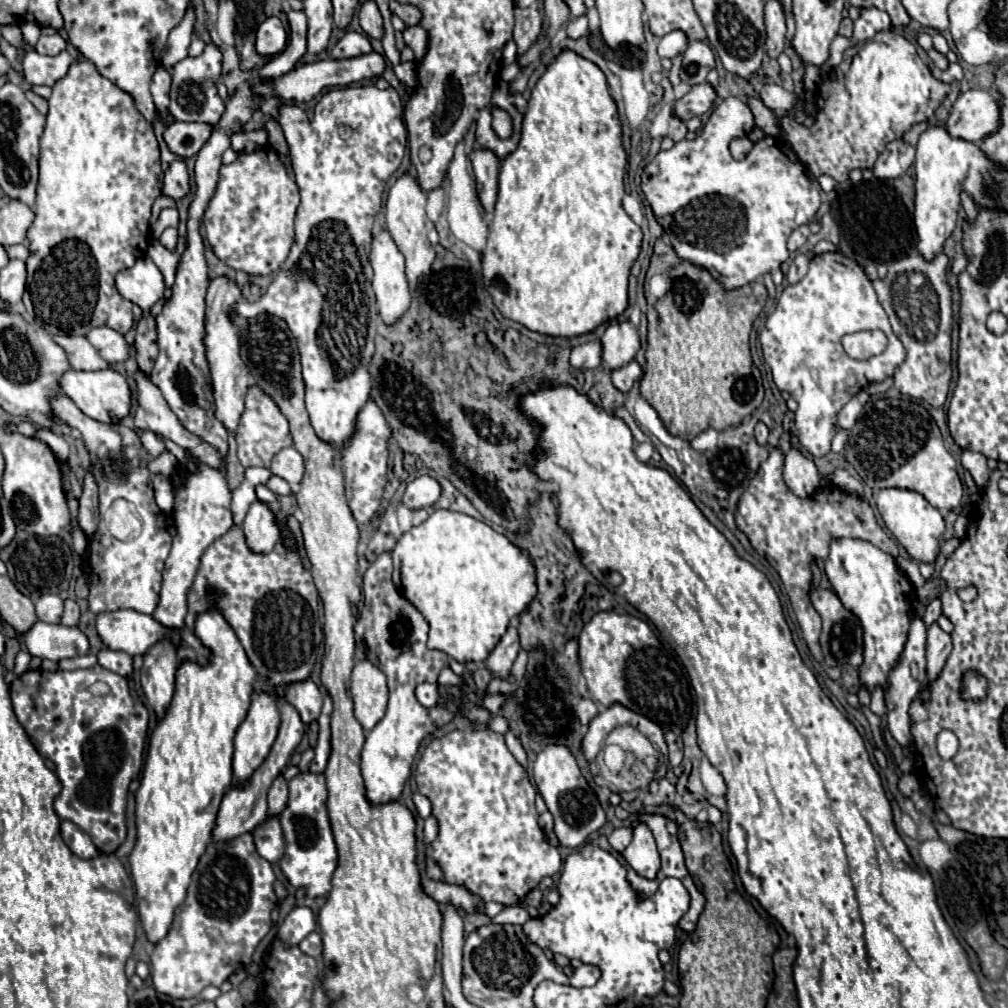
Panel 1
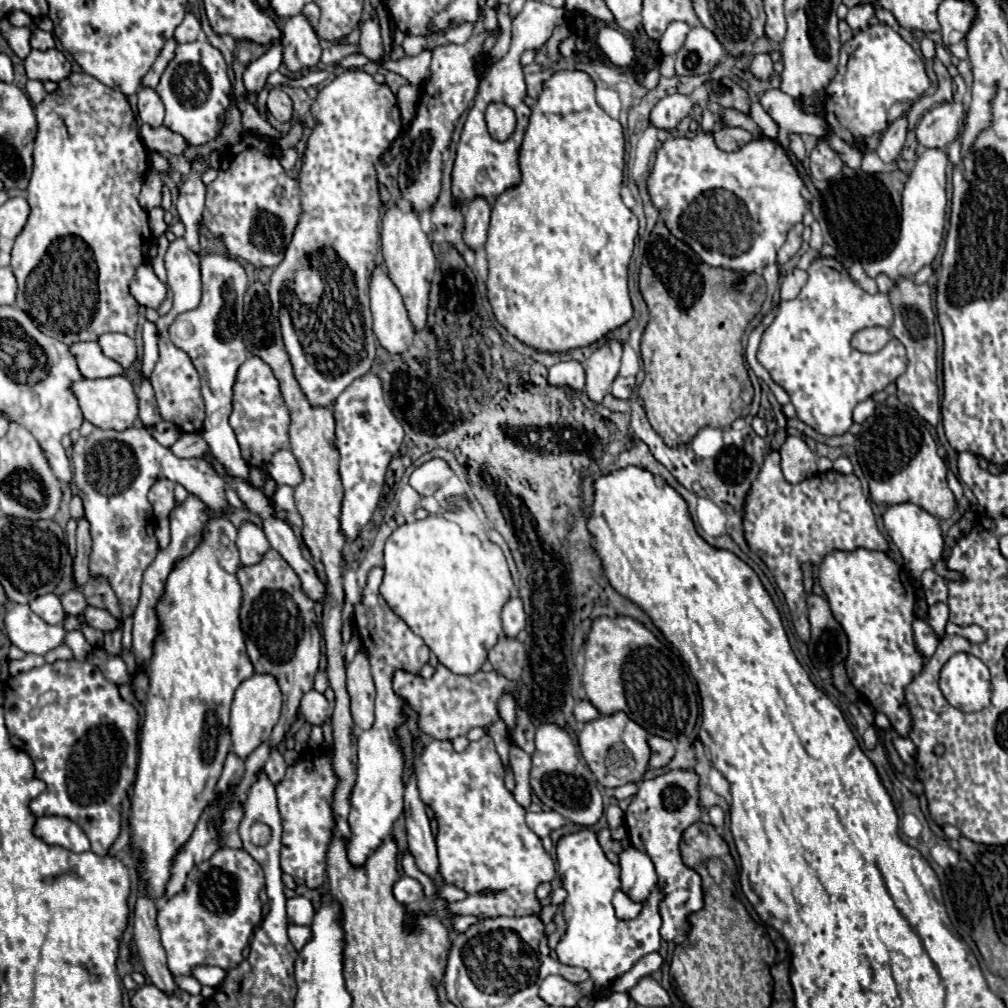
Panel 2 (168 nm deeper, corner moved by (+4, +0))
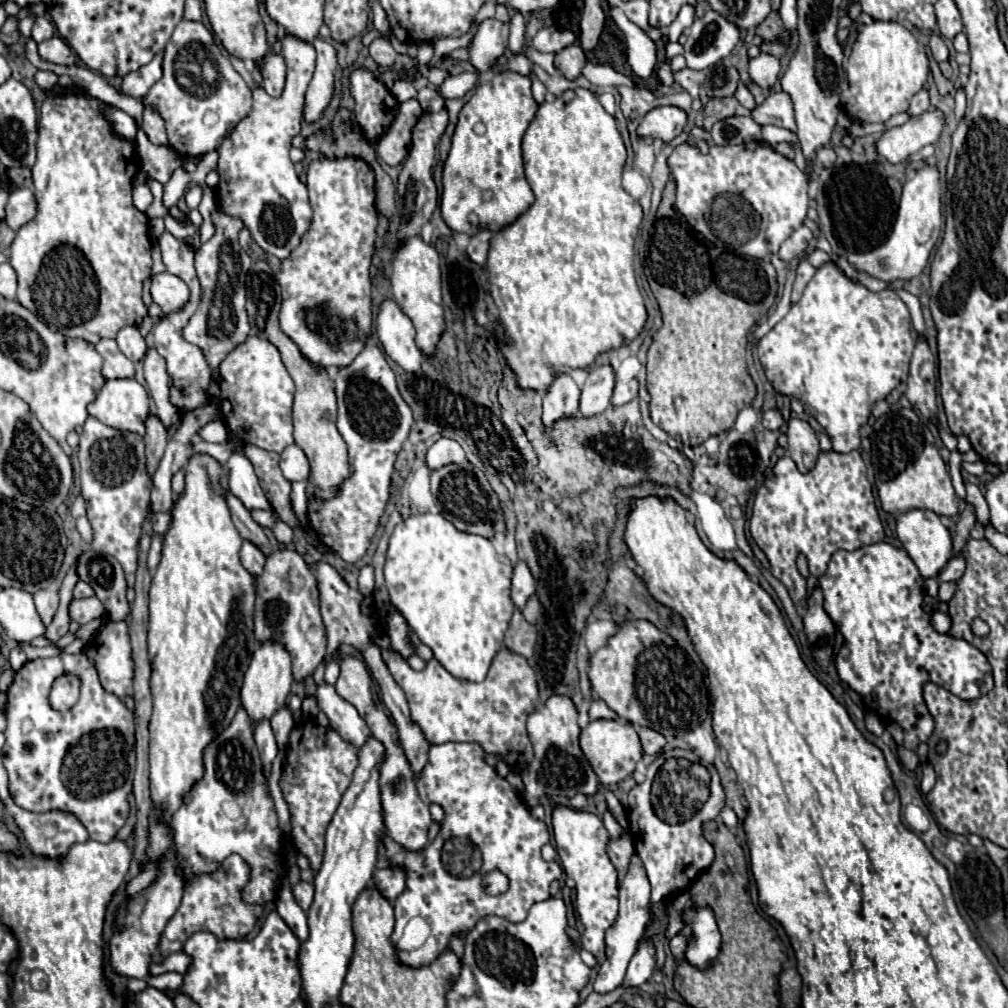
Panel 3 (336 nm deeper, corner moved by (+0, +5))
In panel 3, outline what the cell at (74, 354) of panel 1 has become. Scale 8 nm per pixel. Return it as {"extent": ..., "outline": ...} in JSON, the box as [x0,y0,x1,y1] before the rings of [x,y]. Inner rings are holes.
{"extent":[94,340,134,378],"outline":[[[100,340],[94,346],[104,360],[104,366],[102,366],[102,376],[104,378],[132,378],[134,376],[132,360],[128,360],[118,350],[114,340]]]}

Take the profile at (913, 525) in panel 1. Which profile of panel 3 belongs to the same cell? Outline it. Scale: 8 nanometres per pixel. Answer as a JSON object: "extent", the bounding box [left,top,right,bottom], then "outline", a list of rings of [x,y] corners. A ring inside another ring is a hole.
{"extent":[896,510,952,578],"outline":[[[908,510],[898,516],[896,522],[896,534],[902,542],[908,556],[914,560],[922,578],[936,578],[938,572],[946,566],[946,562],[952,558],[952,538],[948,528],[940,522],[940,518],[932,510]]]}

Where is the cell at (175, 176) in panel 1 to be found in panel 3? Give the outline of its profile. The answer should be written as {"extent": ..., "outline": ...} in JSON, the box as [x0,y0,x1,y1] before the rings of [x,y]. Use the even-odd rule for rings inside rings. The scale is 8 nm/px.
{"extent":[134,182,152,212],"outline":[[[144,182],[144,184],[136,184],[134,186],[134,206],[142,212],[146,212],[146,208],[152,204],[152,192],[150,192],[150,186]]]}

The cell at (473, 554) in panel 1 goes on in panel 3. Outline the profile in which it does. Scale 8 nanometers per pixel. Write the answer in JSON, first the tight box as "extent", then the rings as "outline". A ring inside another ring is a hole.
{"extent":[384,514,514,682],"outline":[[[416,514],[406,518],[404,522],[396,524],[392,536],[390,536],[390,546],[388,546],[388,554],[386,554],[386,564],[384,564],[385,587],[390,592],[390,602],[404,614],[408,626],[412,628],[412,632],[420,638],[420,642],[424,642],[426,646],[432,648],[434,658],[456,678],[462,680],[472,680],[472,682],[482,682],[488,674],[490,662],[496,656],[496,652],[502,648],[502,638],[504,632],[508,628],[508,622],[512,618],[514,612],[514,604],[510,600],[510,578],[512,578],[512,564],[504,554],[496,554],[492,542],[484,536],[476,536],[476,534],[468,534],[462,530],[456,530],[456,526],[452,526],[442,514]]]}

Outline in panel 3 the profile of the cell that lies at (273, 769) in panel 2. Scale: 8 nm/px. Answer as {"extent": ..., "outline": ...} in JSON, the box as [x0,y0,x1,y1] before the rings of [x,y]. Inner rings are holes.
{"extent":[270,706,294,754],"outline":[[[284,706],[280,712],[276,712],[272,716],[272,720],[270,720],[270,726],[274,730],[274,736],[276,736],[276,744],[278,744],[280,754],[284,754],[286,752],[286,744],[288,744],[288,734],[292,732],[292,726],[294,726],[290,708]]]}

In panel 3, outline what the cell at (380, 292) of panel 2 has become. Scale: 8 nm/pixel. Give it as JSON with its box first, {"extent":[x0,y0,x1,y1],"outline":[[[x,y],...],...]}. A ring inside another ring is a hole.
{"extent":[376,298,422,372],"outline":[[[386,298],[380,304],[376,318],[376,334],[384,352],[408,372],[416,372],[422,364],[422,350],[416,346],[416,332],[410,318],[400,310],[400,306]]]}

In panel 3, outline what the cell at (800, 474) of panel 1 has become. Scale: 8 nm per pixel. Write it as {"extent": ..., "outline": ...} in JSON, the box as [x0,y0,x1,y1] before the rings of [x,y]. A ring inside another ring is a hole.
{"extent":[786,418,820,474],"outline":[[[792,418],[788,422],[788,448],[786,454],[796,462],[798,470],[802,474],[806,474],[808,470],[812,470],[812,466],[816,464],[816,458],[820,454],[818,448],[818,438],[814,434],[814,430],[810,428],[808,422]]]}

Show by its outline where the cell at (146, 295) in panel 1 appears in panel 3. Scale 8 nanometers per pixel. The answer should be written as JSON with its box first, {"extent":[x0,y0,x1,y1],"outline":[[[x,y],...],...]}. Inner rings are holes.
{"extent":[150,272,190,314],"outline":[[[162,272],[162,274],[154,274],[150,280],[152,280],[150,284],[152,300],[162,308],[164,314],[176,312],[186,304],[190,290],[178,276]]]}

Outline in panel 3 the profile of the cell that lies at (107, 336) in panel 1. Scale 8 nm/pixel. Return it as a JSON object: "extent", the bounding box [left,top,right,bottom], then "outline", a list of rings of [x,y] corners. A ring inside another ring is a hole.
{"extent":[116,326,146,362],"outline":[[[126,326],[124,330],[120,330],[116,336],[116,342],[118,342],[118,348],[122,350],[122,354],[126,358],[130,358],[132,362],[142,360],[146,354],[146,342],[136,326]]]}

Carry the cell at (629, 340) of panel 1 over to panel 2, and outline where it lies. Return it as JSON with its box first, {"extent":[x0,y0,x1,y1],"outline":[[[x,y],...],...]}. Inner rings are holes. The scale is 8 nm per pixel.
{"extent":[584,339,622,403],"outline":[[[614,339],[590,355],[590,359],[584,367],[584,371],[586,371],[586,389],[584,391],[594,403],[600,403],[604,399],[612,381],[616,379],[618,369],[620,369],[620,357],[622,357],[622,345]]]}

